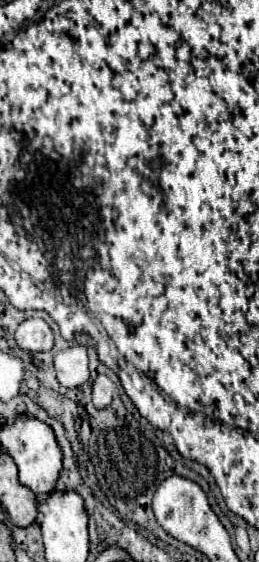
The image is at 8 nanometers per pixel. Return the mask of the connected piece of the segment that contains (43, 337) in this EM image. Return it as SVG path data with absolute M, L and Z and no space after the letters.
M26 319L16 329L16 343L22 351L50 351L54 347L54 335L52 329L44 319Z

